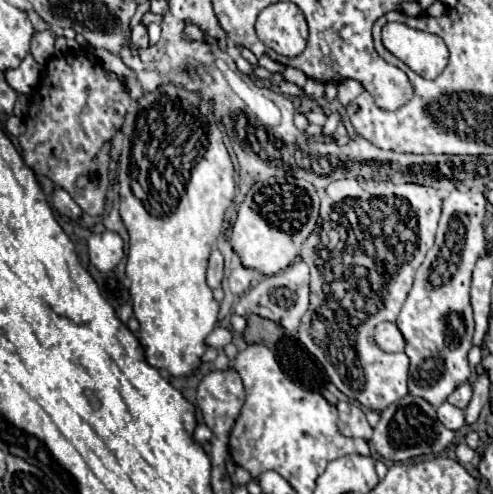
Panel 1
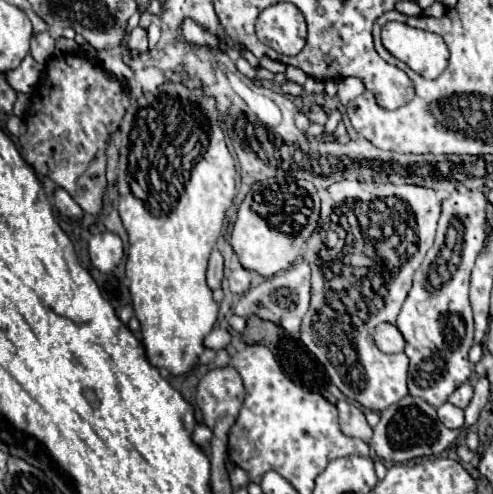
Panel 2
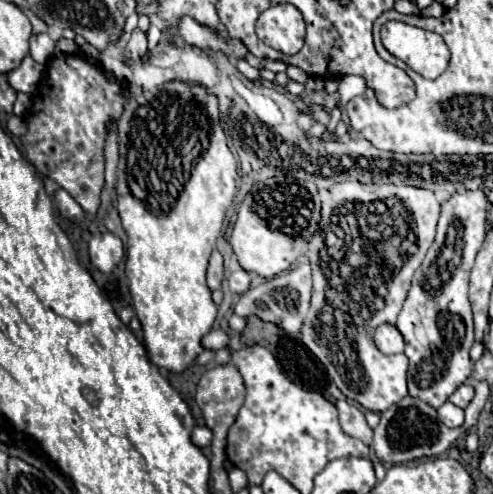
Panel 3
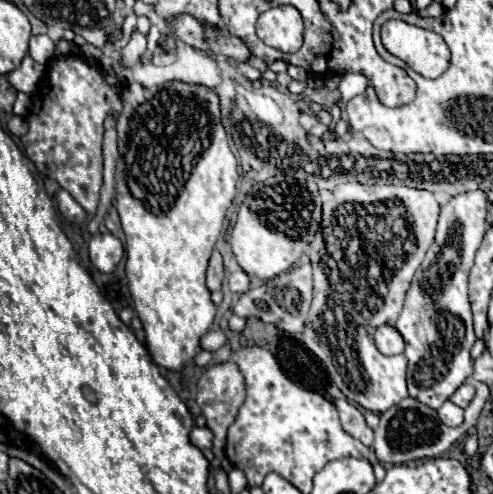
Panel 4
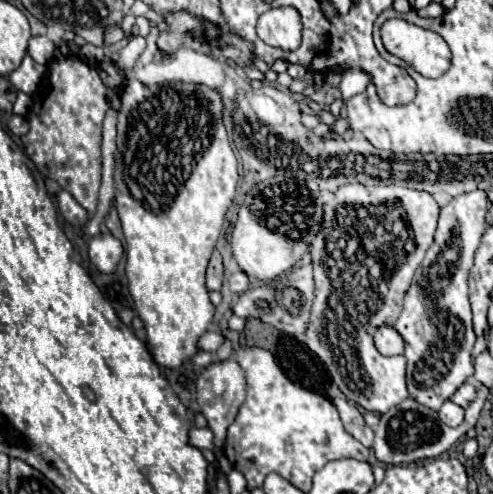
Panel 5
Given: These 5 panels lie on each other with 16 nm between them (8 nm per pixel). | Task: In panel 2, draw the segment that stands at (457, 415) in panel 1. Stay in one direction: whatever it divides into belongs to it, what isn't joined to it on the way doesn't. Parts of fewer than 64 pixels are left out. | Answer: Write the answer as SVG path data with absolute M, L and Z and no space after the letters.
M444 402L438 408L438 418L448 428L462 428L464 426L464 410L462 408L456 408L450 402Z

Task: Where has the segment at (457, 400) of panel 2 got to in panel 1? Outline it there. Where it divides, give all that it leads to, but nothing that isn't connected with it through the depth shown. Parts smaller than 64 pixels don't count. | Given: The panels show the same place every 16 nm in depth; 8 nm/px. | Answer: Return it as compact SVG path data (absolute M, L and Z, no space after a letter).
M464 382L462 386L458 386L458 388L456 388L456 390L454 390L452 394L450 394L450 398L448 398L448 402L464 410L464 408L468 406L468 402L470 402L470 398L472 398L472 386L470 386L470 382Z

